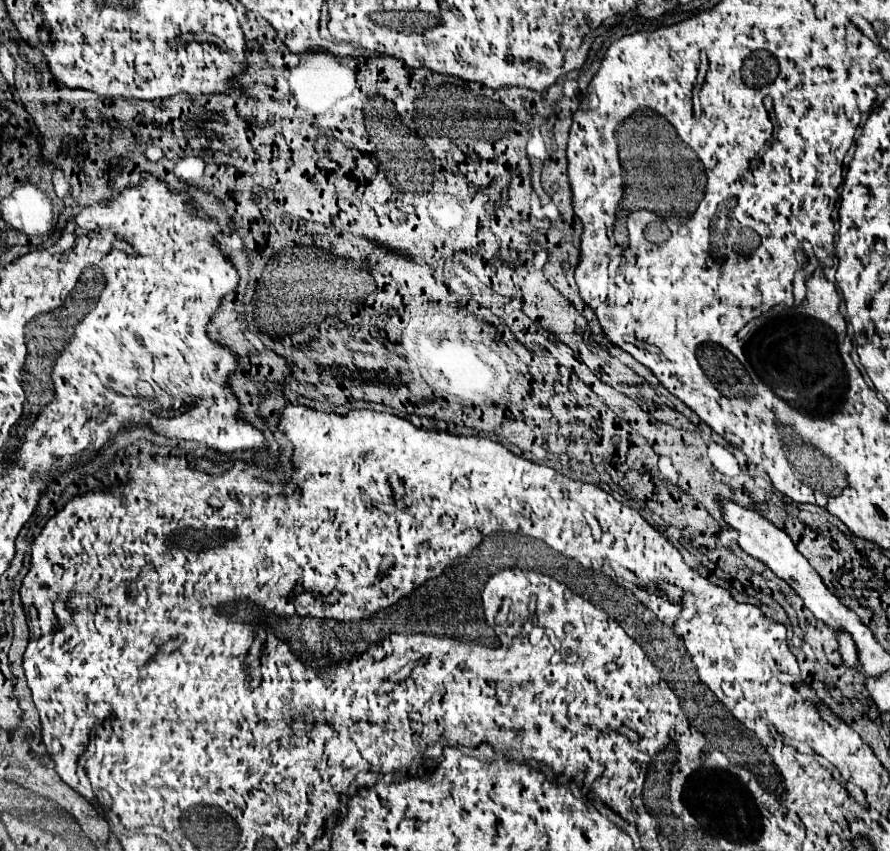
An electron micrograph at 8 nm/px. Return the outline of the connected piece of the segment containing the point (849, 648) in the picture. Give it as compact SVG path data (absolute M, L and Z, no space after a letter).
M845 631L837 633L837 641L839 641L839 649L841 649L841 655L843 655L843 663L855 671L861 671L861 663L857 661L857 651L855 651L855 645L853 645L853 639L851 635L845 635Z

